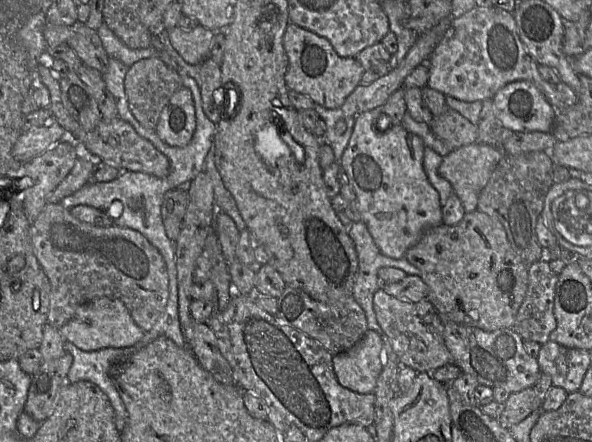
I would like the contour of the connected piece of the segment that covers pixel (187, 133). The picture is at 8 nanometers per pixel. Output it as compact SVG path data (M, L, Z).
M182 86L162 111L156 127L158 137L171 146L185 146L196 129L195 106L192 92Z

